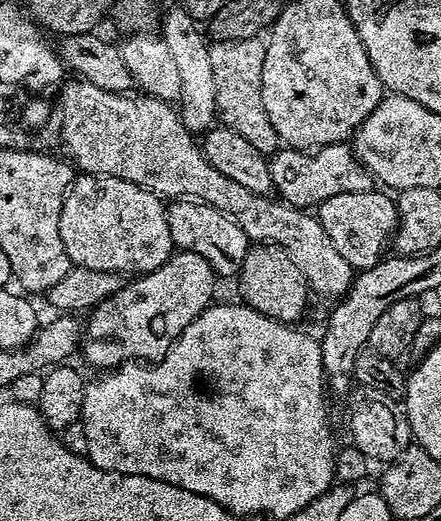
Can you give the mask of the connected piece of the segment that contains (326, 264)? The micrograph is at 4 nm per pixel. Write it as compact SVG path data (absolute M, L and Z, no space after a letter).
M71 78L71 83L67 82L61 88L62 91L62 120L58 127L62 130L62 147L65 158L79 172L88 175L107 175L108 177L120 177L124 181L132 181L144 189L154 192L159 197L167 200L176 199L196 199L200 203L207 203L220 213L224 213L240 229L244 229L246 238L254 243L276 243L296 261L296 269L306 279L307 288L318 295L334 295L341 297L350 289L350 284L354 282L356 274L355 268L340 257L336 250L336 245L332 245L332 237L324 233L320 221L309 210L299 209L291 203L282 202L281 198L270 195L257 195L244 185L224 177L204 157L199 140L182 123L177 110L171 104L165 103L162 99L154 99L145 93L126 93L120 91L109 91L100 89L100 85L92 85L84 79Z

